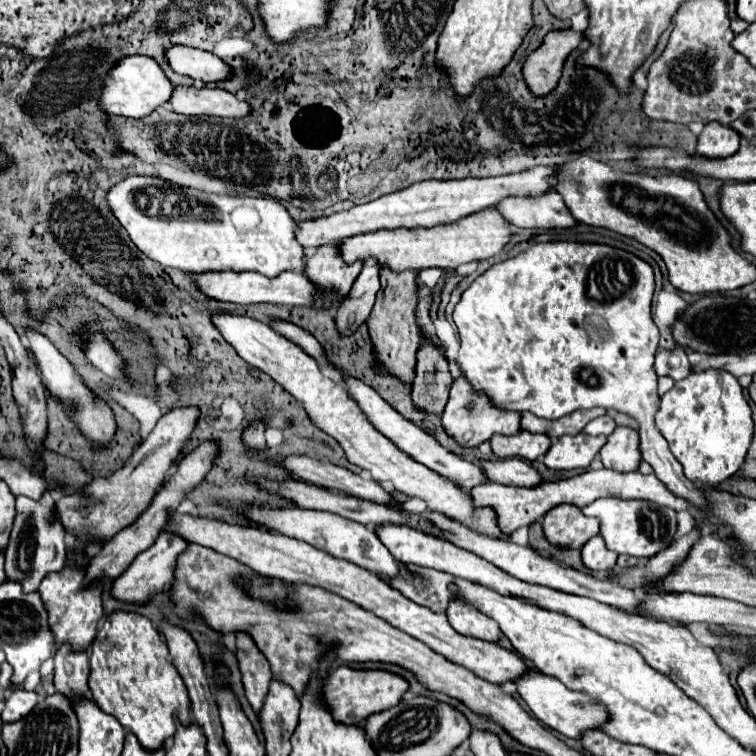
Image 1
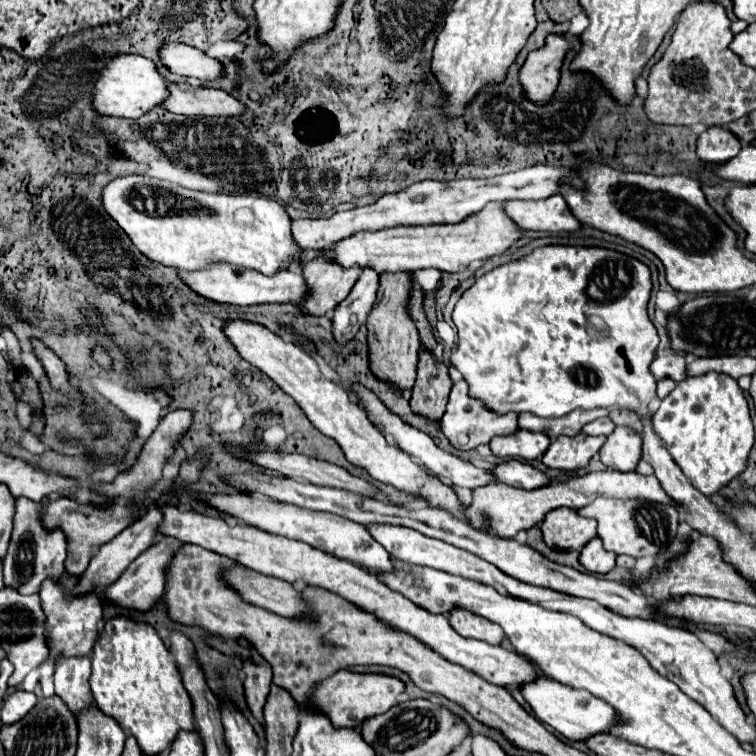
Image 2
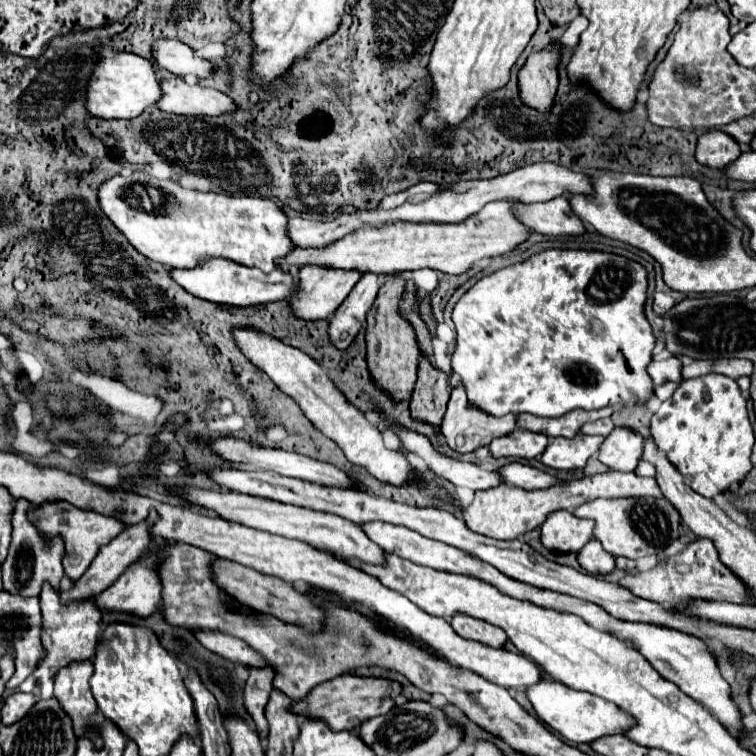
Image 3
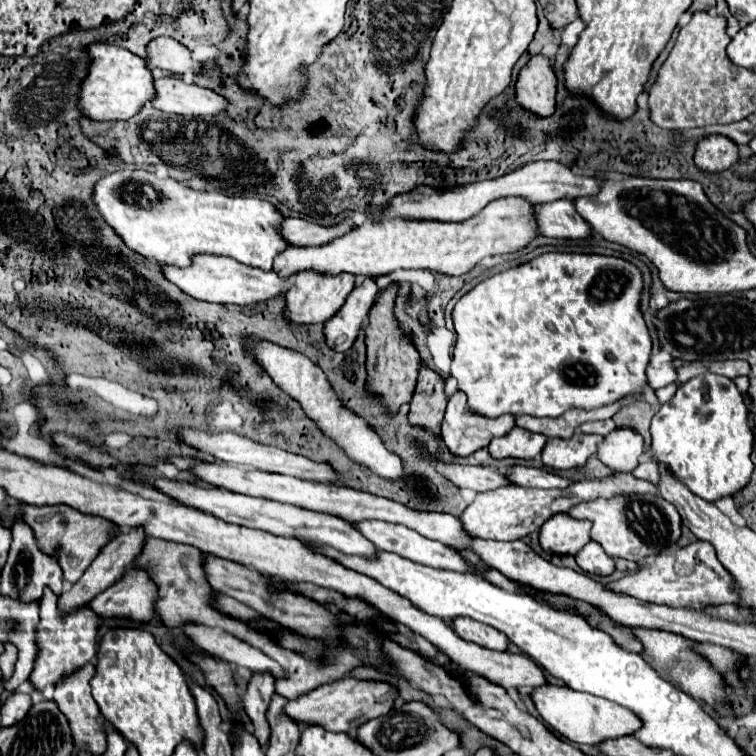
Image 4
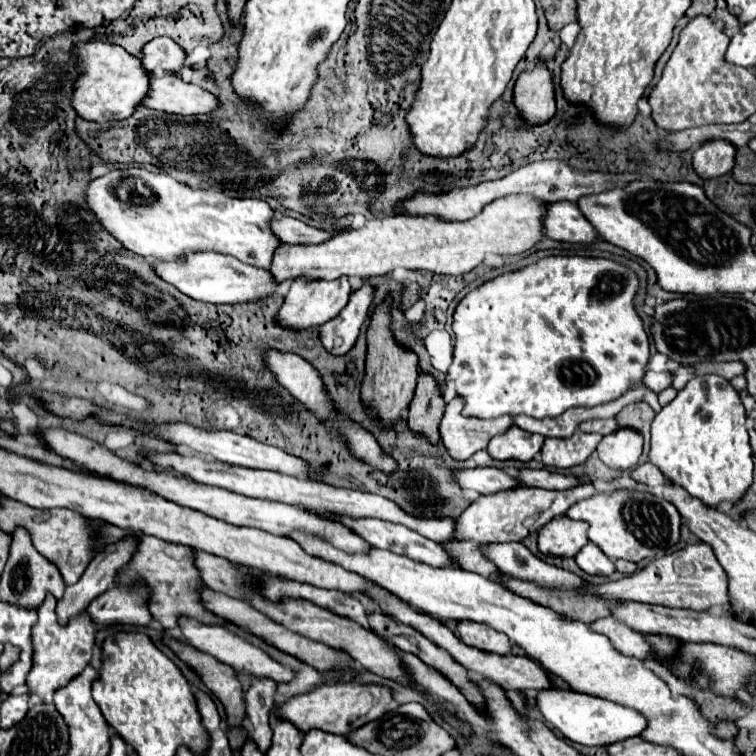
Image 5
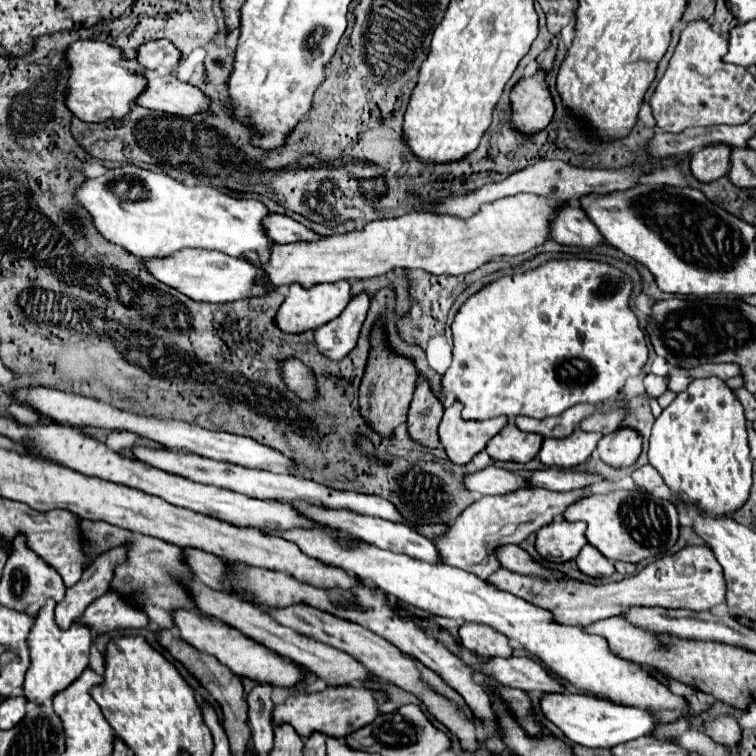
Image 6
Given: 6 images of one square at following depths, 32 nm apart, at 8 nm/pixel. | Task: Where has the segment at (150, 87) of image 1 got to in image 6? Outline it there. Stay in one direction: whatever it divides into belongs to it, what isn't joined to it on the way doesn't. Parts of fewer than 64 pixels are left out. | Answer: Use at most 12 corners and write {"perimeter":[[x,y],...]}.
{"perimeter":[[72,42],[66,104],[82,122],[118,120],[144,92],[106,42]]}

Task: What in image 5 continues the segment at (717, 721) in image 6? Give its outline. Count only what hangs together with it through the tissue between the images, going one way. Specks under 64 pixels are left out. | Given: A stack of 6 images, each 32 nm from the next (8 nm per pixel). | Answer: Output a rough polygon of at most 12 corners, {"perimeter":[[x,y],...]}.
{"perimeter":[[718,720],[716,736],[734,740],[738,728],[732,720]]}

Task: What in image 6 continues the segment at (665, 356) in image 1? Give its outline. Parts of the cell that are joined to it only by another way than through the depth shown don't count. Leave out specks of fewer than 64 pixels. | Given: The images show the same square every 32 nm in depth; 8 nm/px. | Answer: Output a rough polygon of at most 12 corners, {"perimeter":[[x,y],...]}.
{"perimeter":[[644,376],[646,394],[660,398],[666,392],[666,378]]}

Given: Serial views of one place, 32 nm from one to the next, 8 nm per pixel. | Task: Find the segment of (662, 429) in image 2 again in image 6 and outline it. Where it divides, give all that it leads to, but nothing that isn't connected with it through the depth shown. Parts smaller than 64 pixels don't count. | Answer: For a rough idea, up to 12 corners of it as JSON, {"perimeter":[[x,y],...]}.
{"perimeter":[[698,378],[654,422],[648,462],[708,516],[748,500],[744,410]]}

